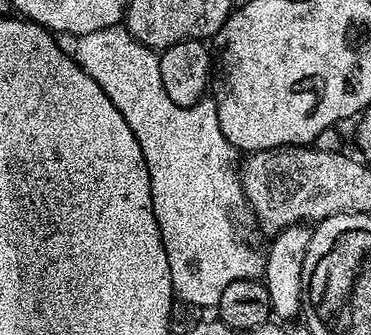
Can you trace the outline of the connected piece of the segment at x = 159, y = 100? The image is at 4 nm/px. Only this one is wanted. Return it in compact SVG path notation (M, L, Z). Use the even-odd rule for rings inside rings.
M120 24L90 30L88 34L75 37L74 44L77 66L86 70L86 74L106 90L106 98L118 106L118 114L126 118L130 130L134 130L134 138L138 138L138 146L142 146L142 158L146 158L150 170L154 218L162 234L162 246L166 246L166 262L170 262L173 293L196 308L215 309L222 298L222 290L226 290L230 282L261 279L264 274L261 249L259 252L251 248L243 234L236 232L236 211L246 204L244 188L240 184L238 151L222 132L215 99L199 100L189 108L170 102L170 94L166 94L166 86L162 86L159 55L134 39Z

